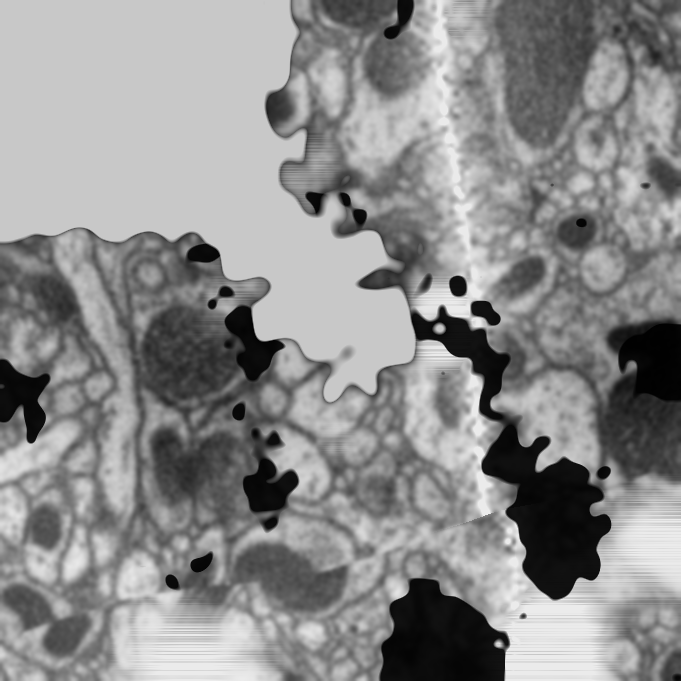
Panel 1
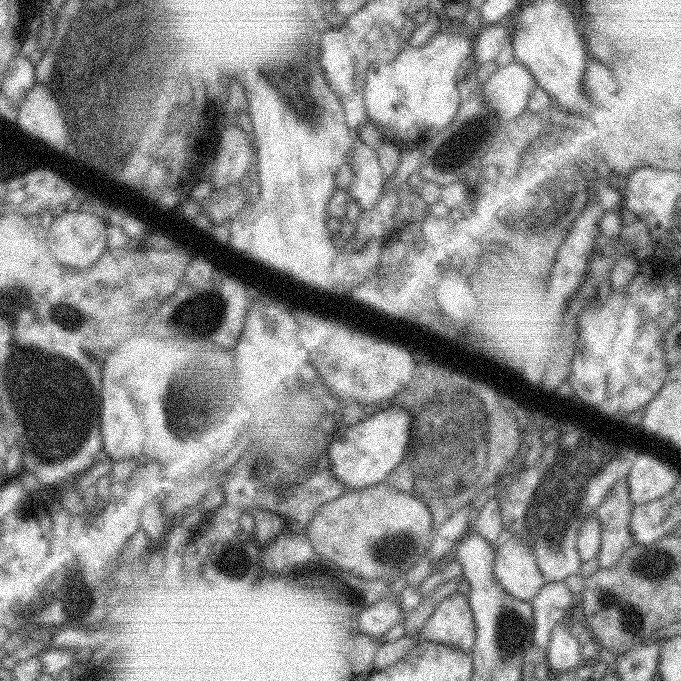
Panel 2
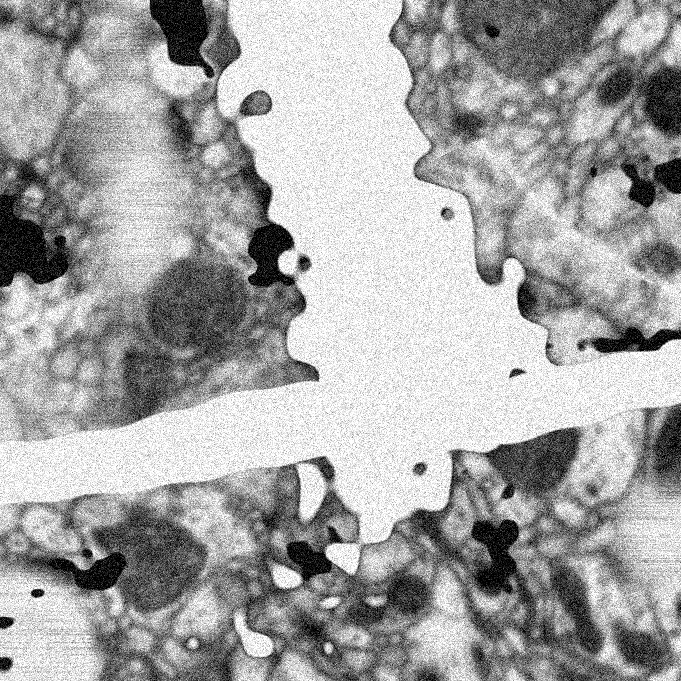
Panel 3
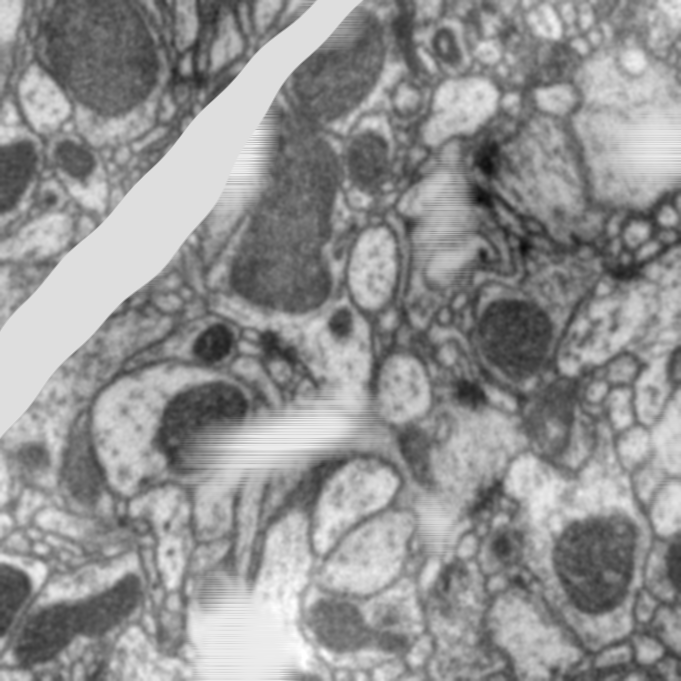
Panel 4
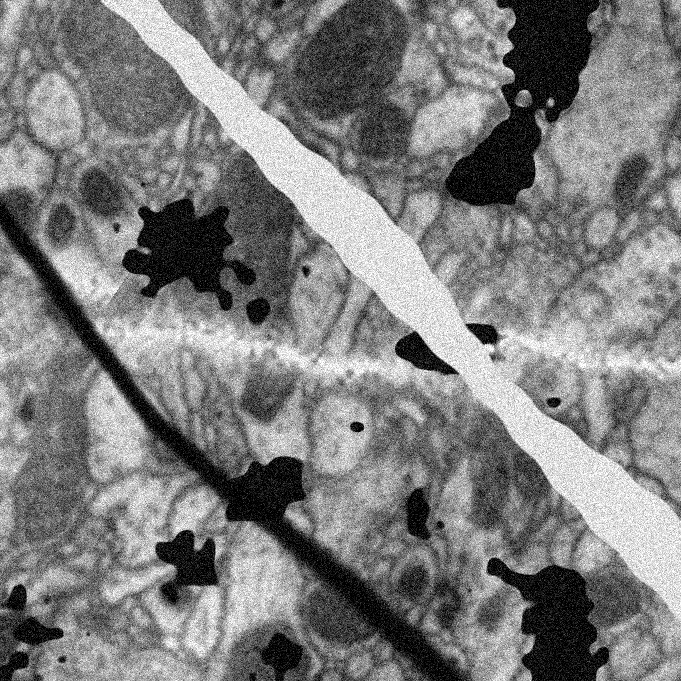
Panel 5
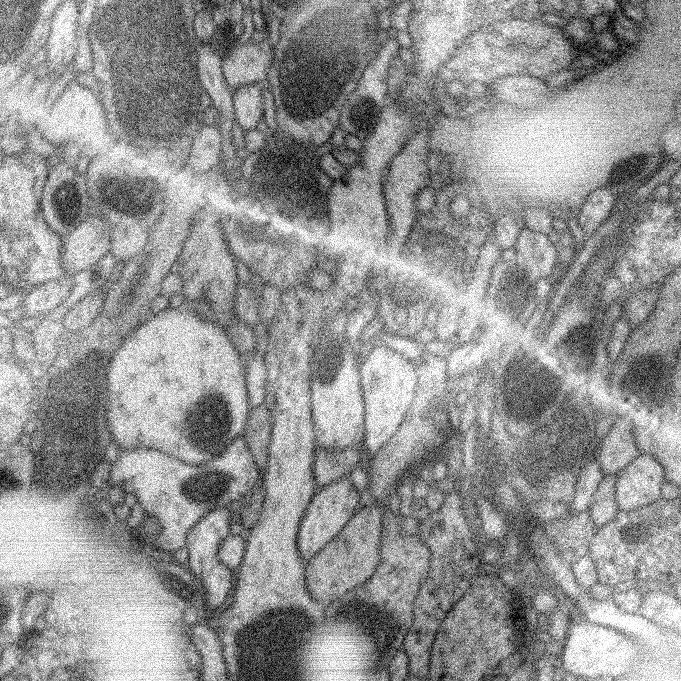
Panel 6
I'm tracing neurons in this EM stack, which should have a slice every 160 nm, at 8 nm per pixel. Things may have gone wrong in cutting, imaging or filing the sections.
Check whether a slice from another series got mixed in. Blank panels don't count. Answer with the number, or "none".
none

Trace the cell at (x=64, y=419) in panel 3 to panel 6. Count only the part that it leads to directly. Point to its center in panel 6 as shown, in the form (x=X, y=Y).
(x=618, y=449)

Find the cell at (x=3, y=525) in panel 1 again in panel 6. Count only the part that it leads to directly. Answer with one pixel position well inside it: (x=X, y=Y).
(x=640, y=484)

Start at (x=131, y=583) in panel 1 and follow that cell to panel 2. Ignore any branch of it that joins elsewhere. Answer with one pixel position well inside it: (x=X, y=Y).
(x=514, y=565)

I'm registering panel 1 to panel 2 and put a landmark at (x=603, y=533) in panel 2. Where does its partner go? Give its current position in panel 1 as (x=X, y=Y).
(x=57, y=567)

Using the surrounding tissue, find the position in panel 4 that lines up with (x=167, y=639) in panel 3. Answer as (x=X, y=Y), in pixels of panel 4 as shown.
(x=592, y=651)

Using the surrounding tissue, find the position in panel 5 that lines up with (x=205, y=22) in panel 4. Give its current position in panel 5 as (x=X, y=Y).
(x=244, y=28)

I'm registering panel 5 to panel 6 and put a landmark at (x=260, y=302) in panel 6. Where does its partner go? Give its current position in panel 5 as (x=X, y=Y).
(x=198, y=361)

